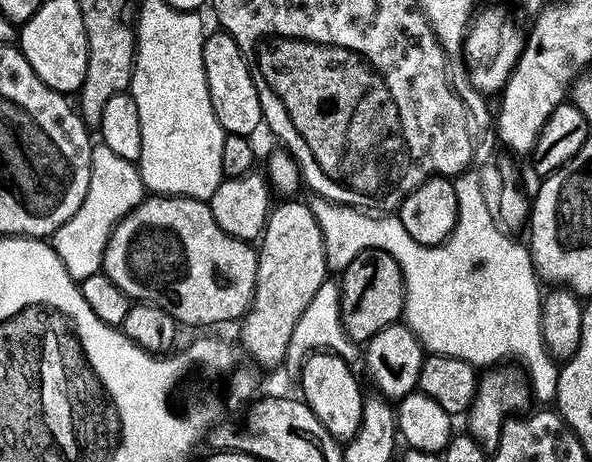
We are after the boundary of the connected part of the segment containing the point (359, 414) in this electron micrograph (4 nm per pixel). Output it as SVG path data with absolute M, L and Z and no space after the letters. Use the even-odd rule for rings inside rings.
M315 353L299 369L299 372L301 372L300 396L309 405L311 411L315 413L320 423L323 423L323 427L340 443L352 441L357 436L363 423L366 398L361 395L361 385L357 382L353 369L354 366L350 362L339 359L334 353Z

